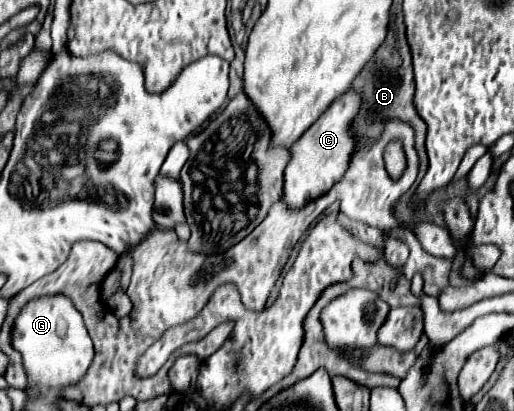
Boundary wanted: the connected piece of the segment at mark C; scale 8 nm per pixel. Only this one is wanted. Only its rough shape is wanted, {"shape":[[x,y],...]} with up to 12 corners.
{"shape":[[355,92],[289,148],[281,200],[305,206],[343,178]]}

